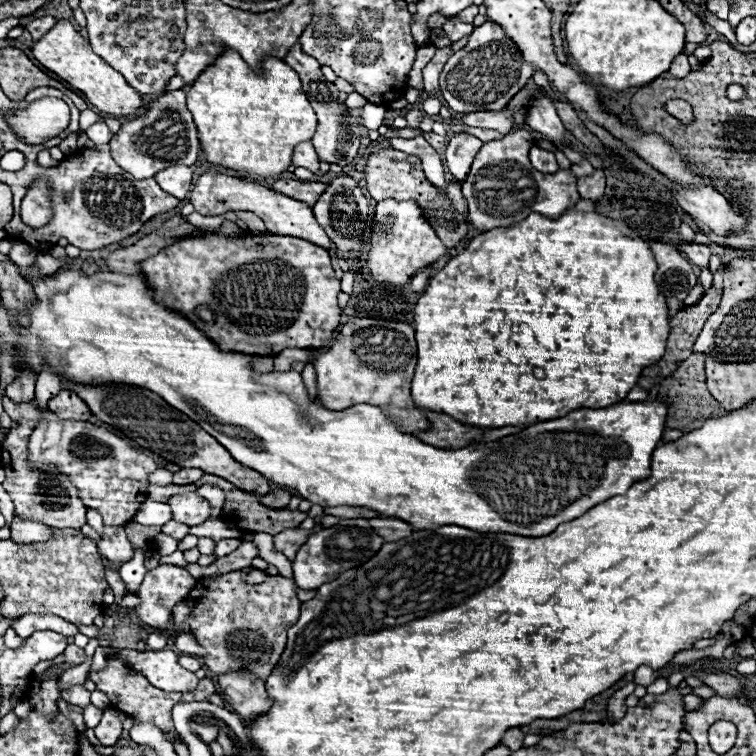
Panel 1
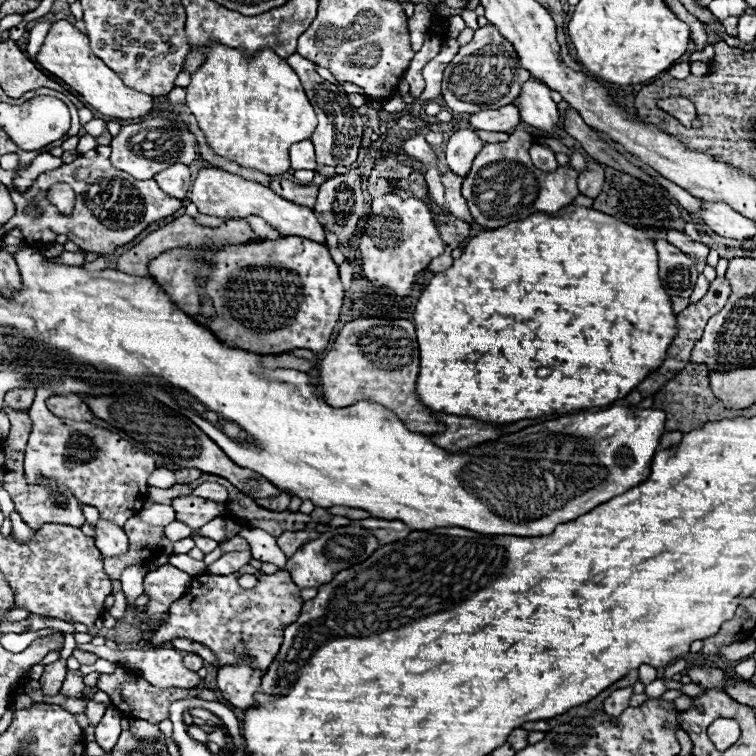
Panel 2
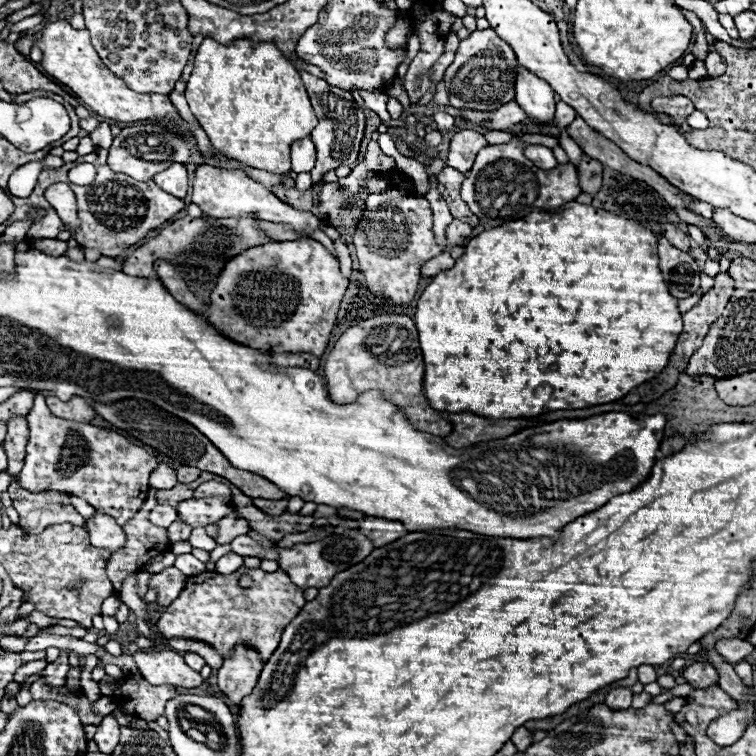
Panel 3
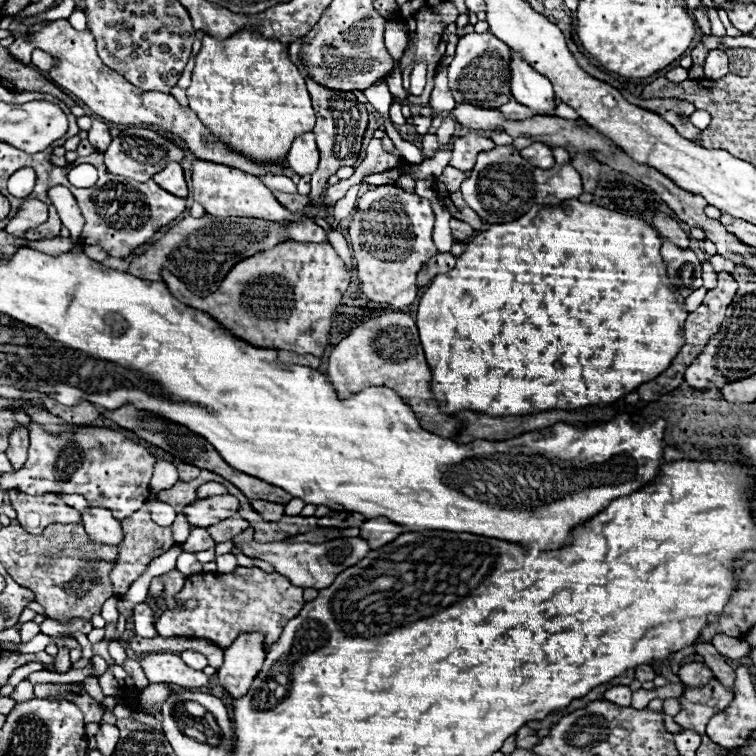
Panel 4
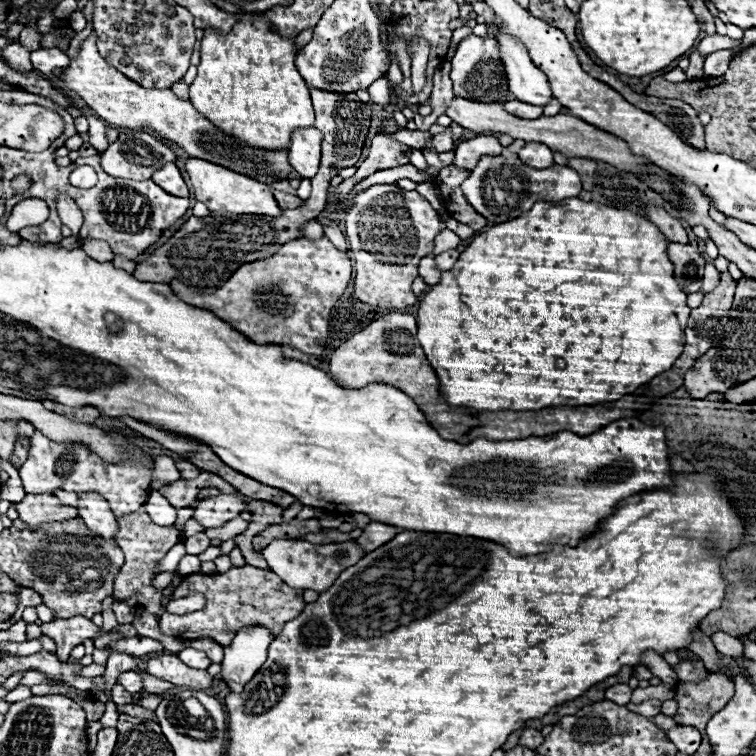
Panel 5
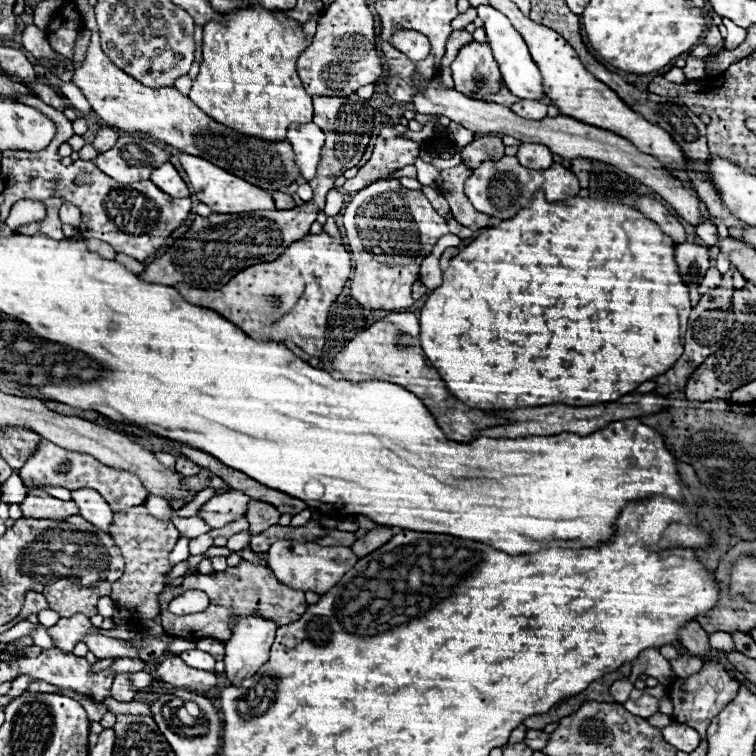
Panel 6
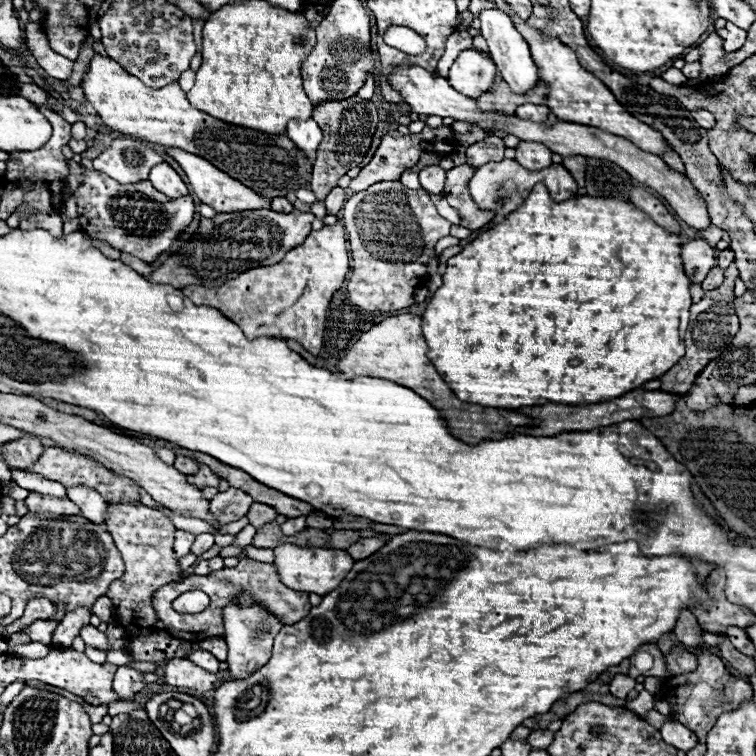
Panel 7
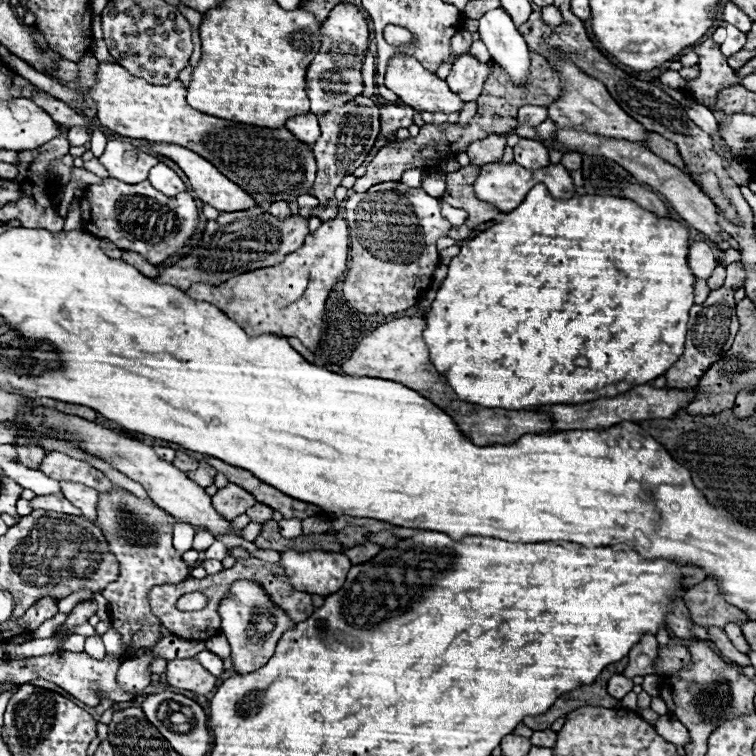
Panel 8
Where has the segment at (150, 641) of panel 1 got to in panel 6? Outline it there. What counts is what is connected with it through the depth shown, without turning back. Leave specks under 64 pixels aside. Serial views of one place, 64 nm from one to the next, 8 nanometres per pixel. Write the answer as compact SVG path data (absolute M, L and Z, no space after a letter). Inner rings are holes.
M242 560L234 568L226 568L224 572L190 574L182 580L180 586L166 586L164 592L160 594L160 606L162 606L160 622L164 626L164 632L168 636L184 638L190 642L196 642L200 638L216 638L222 642L230 640L232 624L234 624L236 616L254 616L256 614L256 616L262 616L264 620L284 626L284 624L298 620L298 616L302 616L302 612L306 612L306 608L308 608L302 590L292 590L292 588L284 586L282 582L278 582L278 578L274 576L274 572L268 566L256 566L246 560ZM186 590L206 592L210 598L210 606L204 612L186 614L186 616L176 616L176 614L168 612L166 606L170 604L170 600L184 594Z

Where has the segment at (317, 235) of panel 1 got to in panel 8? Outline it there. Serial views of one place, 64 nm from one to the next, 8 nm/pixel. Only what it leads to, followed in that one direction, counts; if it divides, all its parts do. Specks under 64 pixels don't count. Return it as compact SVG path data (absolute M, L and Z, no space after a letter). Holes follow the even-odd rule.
M142 140L142 144L150 146L156 154L172 158L184 170L184 174L192 180L192 188L196 192L196 198L202 200L204 204L214 206L218 212L236 212L236 210L248 210L248 208L256 206L256 200L248 192L244 192L242 188L238 188L238 184L234 184L232 180L226 180L226 176L222 176L208 160L204 160L202 156L198 156L196 152L190 152L188 148L174 146L174 144L152 144L152 142L148 144L148 140Z

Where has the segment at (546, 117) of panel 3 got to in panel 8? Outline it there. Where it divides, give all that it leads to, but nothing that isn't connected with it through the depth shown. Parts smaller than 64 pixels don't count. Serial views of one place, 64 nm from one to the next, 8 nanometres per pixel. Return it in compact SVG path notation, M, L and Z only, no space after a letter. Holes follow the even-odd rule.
M488 10L480 18L480 38L488 46L492 60L504 68L510 80L518 86L530 76L530 48L514 26L512 18L502 10Z

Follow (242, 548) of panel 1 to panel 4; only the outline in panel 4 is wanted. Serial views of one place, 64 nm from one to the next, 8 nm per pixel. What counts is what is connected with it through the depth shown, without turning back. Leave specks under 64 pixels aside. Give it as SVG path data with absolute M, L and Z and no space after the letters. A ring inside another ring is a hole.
M234 554L218 556L218 558L216 558L216 564L218 564L218 572L220 572L220 574L234 572L234 568L238 568L238 562L236 562L236 556L234 556Z

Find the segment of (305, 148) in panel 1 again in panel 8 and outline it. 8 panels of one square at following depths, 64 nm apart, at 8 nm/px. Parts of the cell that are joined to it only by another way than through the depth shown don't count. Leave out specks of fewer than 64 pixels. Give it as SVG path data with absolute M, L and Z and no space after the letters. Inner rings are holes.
M308 114L308 116L294 116L286 122L286 128L298 138L302 140L304 144L314 144L320 136L320 126L318 126L318 120L314 114Z

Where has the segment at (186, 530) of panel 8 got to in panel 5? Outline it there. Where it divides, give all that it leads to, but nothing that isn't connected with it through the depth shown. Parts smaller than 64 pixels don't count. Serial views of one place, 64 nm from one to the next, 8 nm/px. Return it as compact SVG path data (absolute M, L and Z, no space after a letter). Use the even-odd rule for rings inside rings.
M180 542L178 546L174 546L160 562L158 562L158 566L156 566L156 572L160 574L160 572L174 572L176 568L178 568L178 562L180 562L180 558L186 554L186 548L184 548L184 542Z

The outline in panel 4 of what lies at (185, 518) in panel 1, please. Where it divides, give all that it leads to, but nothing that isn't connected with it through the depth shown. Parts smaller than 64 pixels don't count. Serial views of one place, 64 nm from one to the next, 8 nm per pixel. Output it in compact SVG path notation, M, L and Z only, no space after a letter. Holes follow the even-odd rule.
M224 494L224 496L210 496L204 500L196 500L194 504L184 506L182 512L192 526L208 528L226 518L232 518L238 512L238 508L240 508L238 498Z

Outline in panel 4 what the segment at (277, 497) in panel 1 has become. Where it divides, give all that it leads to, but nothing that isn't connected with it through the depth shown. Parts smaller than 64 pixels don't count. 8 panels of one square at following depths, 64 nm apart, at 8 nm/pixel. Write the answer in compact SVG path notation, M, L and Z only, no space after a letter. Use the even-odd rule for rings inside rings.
M252 500L252 508L264 518L264 520L280 520L284 516L284 504L266 502L266 500Z

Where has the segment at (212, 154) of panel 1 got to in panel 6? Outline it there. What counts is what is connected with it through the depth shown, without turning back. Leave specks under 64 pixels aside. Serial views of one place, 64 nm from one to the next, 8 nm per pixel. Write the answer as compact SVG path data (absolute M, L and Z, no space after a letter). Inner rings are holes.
M264 8L234 10L226 14L226 22L228 24L210 22L204 26L204 60L188 98L214 122L234 128L236 132L262 140L286 140L290 124L312 122L312 98L306 94L296 72L296 60L310 44L302 34L302 26L282 14L272 14Z

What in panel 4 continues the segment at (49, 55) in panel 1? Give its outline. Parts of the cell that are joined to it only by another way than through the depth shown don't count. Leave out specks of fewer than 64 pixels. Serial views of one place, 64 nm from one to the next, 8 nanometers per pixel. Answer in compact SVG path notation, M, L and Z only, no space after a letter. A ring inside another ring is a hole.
M54 20L50 24L46 24L40 32L34 34L34 40L30 42L30 46L24 44L24 40L14 40L14 44L8 46L10 54L16 56L16 60L20 60L22 64L30 64L30 54L36 48L48 52L56 64L48 70L50 78L66 88L68 92L76 94L94 114L102 116L104 120L108 122L114 122L114 124L134 124L134 126L140 126L140 124L152 124L152 126L160 126L160 128L166 128L168 132L172 132L176 138L184 140L186 142L186 148L196 156L196 158L202 158L202 160L210 160L210 162L216 162L216 164L226 164L226 166L232 166L232 168L238 168L238 170L244 170L248 174L254 174L254 176L260 176L260 174L266 174L266 172L272 172L272 174L282 174L284 168L280 166L258 166L258 164L252 164L250 160L246 160L244 156L228 150L222 142L218 142L206 128L204 124L198 120L198 116L190 110L190 108L182 108L174 98L172 94L166 94L166 92L138 92L130 82L126 82L120 74L116 74L114 70L106 68L106 64L102 64L102 60L98 58L96 54L96 46L94 46L94 36L84 30L84 32L78 32L74 30L68 20Z

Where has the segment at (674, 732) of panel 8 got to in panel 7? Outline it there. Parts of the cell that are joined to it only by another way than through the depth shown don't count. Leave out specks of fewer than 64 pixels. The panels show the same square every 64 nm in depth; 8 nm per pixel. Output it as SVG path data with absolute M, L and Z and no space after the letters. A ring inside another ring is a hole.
M678 720L666 722L666 724L660 728L660 732L662 732L662 738L664 738L668 744L672 744L674 748L684 750L684 752L692 750L692 748L698 744L696 734L694 734L692 730L688 730L684 724L680 724Z

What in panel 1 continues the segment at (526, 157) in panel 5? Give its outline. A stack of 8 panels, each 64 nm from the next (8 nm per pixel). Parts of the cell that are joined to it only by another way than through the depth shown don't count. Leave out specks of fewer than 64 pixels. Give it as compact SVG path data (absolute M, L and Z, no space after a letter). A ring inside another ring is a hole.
M538 146L530 148L530 162L538 172L544 172L544 174L554 174L558 170L554 154L548 150L542 150Z

